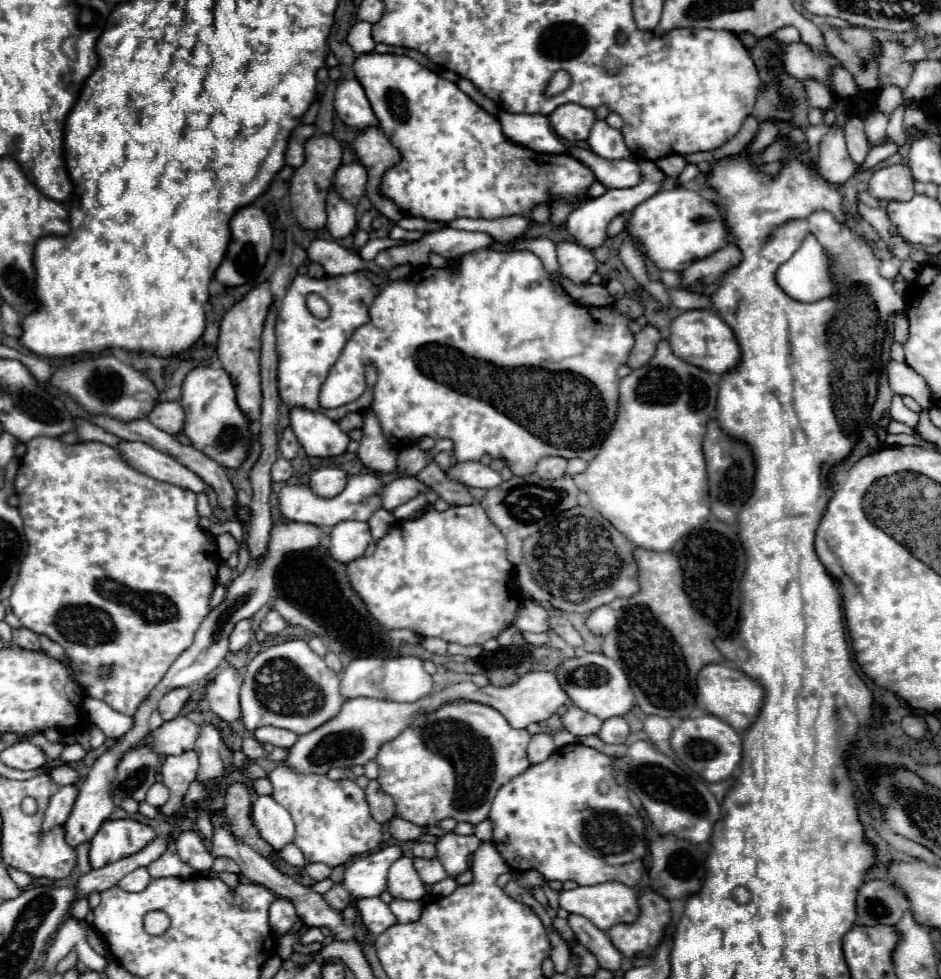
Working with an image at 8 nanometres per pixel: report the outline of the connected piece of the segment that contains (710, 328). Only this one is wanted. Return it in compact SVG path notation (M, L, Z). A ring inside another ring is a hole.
M694 309L678 315L670 327L670 347L674 355L686 359L686 363L694 363L694 367L702 367L704 371L724 375L732 371L740 363L740 347L734 337L734 331L722 321L722 317L714 311Z

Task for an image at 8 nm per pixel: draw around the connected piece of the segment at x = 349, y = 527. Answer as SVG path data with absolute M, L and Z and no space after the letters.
M342 521L332 527L330 555L340 563L350 563L364 555L370 541L372 541L372 535L370 535L368 523Z

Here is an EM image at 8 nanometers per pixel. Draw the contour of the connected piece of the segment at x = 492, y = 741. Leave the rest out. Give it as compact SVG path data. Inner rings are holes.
M446 703L380 747L378 783L392 795L400 819L422 827L438 825L446 817L476 825L488 819L498 789L530 767L526 757L530 739L526 729L516 731L488 705Z

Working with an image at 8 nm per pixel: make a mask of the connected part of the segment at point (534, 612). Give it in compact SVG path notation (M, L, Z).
M524 601L518 609L514 625L520 631L532 631L532 633L548 631L550 629L550 611L546 611L544 607L540 607L532 601Z

